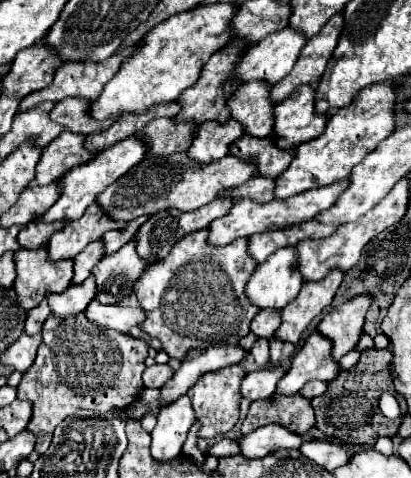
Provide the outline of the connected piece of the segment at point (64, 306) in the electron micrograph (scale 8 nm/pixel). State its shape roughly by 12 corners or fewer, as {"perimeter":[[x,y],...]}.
{"perimeter":[[95,278],[49,294],[53,316],[81,314],[95,298]]}

